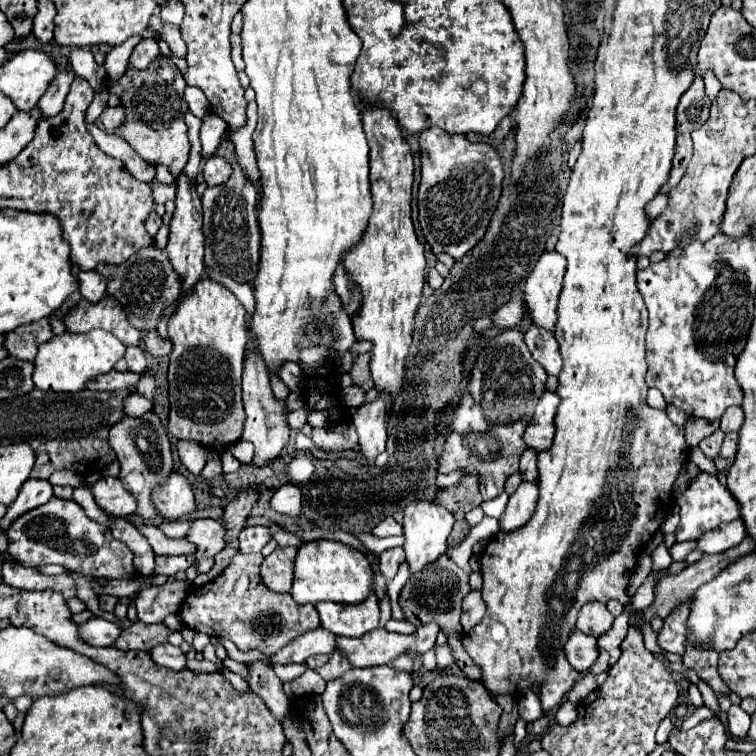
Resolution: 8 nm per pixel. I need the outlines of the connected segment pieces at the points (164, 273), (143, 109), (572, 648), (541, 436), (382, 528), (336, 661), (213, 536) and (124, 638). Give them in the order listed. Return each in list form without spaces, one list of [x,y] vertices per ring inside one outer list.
[[[155,245],[143,247],[139,253],[133,255],[133,259],[127,259],[121,265],[99,263],[95,271],[107,279],[107,293],[123,305],[127,313],[127,321],[139,331],[157,329],[161,313],[179,299],[181,283],[183,283],[179,275],[175,275],[175,269],[167,259],[167,251],[157,249]]]
[[[157,57],[145,71],[127,69],[127,73],[111,85],[111,91],[121,97],[121,105],[125,107],[125,123],[115,131],[115,135],[125,139],[149,165],[165,165],[173,177],[183,171],[191,149],[187,125],[183,121],[183,115],[187,113],[183,89],[185,79],[167,57]]]
[[[575,629],[569,637],[569,641],[565,643],[565,655],[567,655],[567,661],[577,671],[587,671],[599,657],[597,637],[585,635],[585,633]]]
[[[545,391],[537,403],[535,415],[525,429],[525,443],[527,447],[533,447],[535,451],[549,449],[555,435],[555,411],[559,407],[559,395],[553,391]]]
[[[385,517],[375,529],[373,529],[375,537],[389,537],[389,535],[403,535],[403,527],[393,519],[393,517]]]
[[[335,651],[335,653],[329,657],[327,665],[319,667],[319,669],[317,669],[317,673],[319,673],[325,681],[331,681],[331,679],[341,677],[341,675],[343,675],[343,673],[347,673],[349,669],[351,669],[351,665],[347,663],[347,659],[343,659],[343,655],[339,655],[339,651]]]
[[[195,519],[187,539],[197,545],[197,559],[215,557],[225,545],[225,527],[215,519]]]
[[[133,623],[131,627],[123,629],[121,637],[115,641],[115,647],[123,649],[123,651],[149,651],[151,647],[167,641],[167,637],[171,635],[173,631],[163,625],[163,623],[157,623],[157,625],[145,625],[145,623]]]

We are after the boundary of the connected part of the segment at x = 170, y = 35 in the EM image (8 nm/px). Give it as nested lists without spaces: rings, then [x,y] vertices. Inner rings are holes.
[[[151,17],[149,25],[161,33],[161,39],[171,47],[173,55],[175,57],[185,57],[185,43],[181,39],[181,31],[177,25],[169,25],[169,23],[163,23],[161,17]]]

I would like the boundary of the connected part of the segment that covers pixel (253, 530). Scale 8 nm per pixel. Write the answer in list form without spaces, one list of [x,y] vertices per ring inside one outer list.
[[[269,526],[244,527],[239,535],[239,551],[245,554],[261,552],[265,543],[272,538]]]

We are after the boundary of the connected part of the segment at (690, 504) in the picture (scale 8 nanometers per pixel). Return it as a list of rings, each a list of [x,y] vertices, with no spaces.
[[[699,473],[693,479],[689,489],[681,495],[679,507],[681,507],[681,511],[679,511],[681,521],[679,521],[679,527],[675,531],[675,543],[699,539],[705,531],[709,531],[721,523],[729,523],[729,521],[739,517],[739,503],[735,503],[735,497],[725,489],[725,485],[721,485],[717,481],[717,477],[713,477],[709,473]]]

